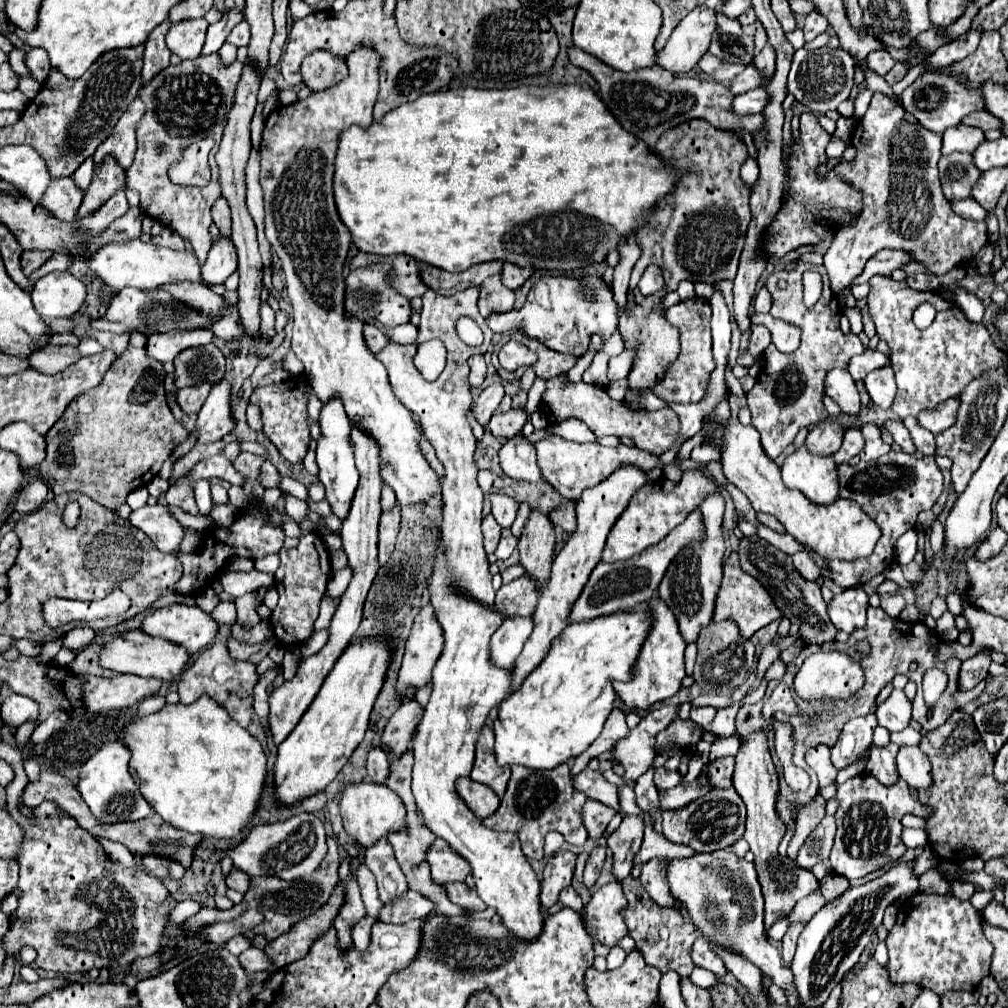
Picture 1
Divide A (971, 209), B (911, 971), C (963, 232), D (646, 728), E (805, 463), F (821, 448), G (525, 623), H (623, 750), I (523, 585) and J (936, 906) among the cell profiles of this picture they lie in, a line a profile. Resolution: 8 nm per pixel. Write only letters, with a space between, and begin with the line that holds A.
A
B J
C
D H
E
F
G
I

